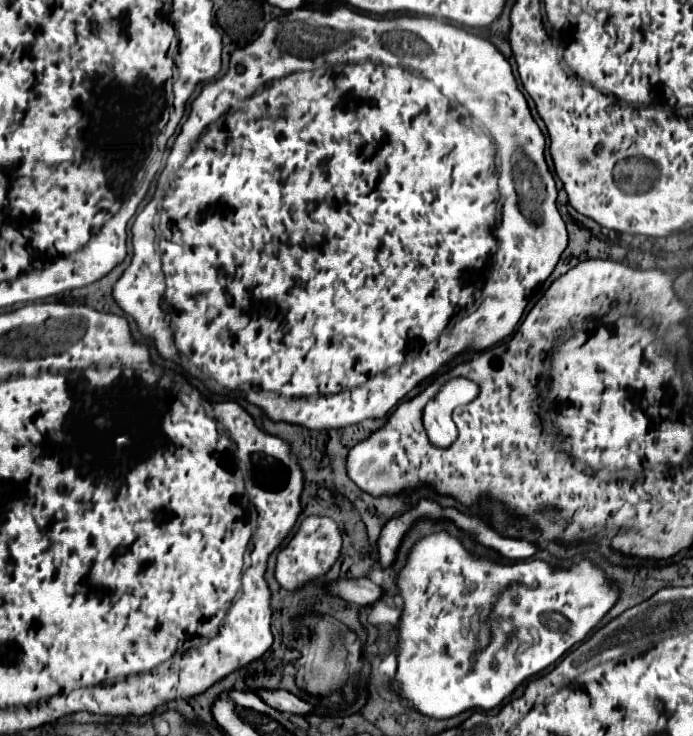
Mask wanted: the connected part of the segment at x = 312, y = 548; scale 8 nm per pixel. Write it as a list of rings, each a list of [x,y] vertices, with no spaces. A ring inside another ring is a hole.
[[[310,516],[302,522],[300,530],[290,540],[290,544],[278,554],[276,580],[286,590],[302,590],[306,584],[324,576],[338,562],[340,550],[342,550],[342,536],[336,522],[330,518]]]

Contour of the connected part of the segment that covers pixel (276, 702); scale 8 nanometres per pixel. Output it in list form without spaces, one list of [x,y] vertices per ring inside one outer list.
[[[258,690],[258,694],[262,696],[264,702],[268,702],[270,706],[284,710],[286,714],[302,714],[308,716],[314,712],[314,706],[286,690]]]

